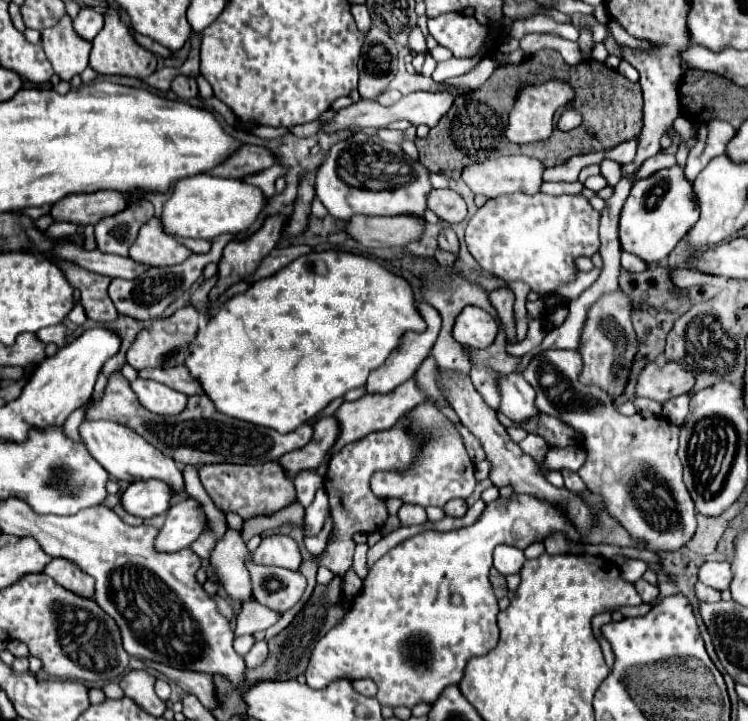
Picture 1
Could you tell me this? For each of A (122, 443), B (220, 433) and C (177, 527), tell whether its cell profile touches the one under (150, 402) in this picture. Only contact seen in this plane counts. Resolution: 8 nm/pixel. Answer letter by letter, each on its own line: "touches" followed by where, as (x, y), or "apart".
A: apart
B: touches (153, 411)
C: apart

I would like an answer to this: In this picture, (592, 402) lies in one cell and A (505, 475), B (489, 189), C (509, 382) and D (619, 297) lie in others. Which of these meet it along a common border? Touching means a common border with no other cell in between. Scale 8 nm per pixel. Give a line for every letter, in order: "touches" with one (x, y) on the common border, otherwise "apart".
A: touches (621, 526)
B: apart
C: touches (534, 391)
D: touches (591, 384)

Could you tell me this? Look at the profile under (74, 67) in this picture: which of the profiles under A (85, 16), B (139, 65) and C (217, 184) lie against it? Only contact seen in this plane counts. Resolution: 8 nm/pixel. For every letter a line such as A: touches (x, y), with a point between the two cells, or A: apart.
A: touches (78, 34)
B: touches (89, 54)
C: apart

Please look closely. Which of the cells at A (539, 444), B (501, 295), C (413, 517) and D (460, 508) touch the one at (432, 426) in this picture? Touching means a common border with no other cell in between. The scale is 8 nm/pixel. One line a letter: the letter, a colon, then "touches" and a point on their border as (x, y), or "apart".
A: apart
B: apart
C: touches (415, 504)
D: touches (455, 498)

